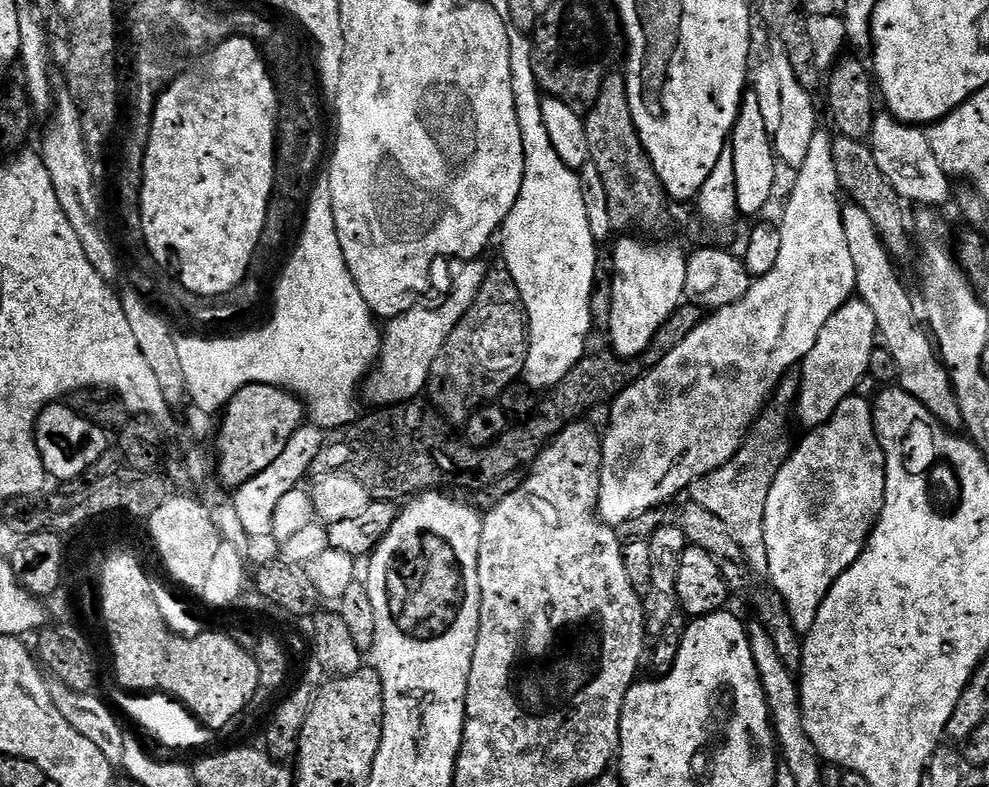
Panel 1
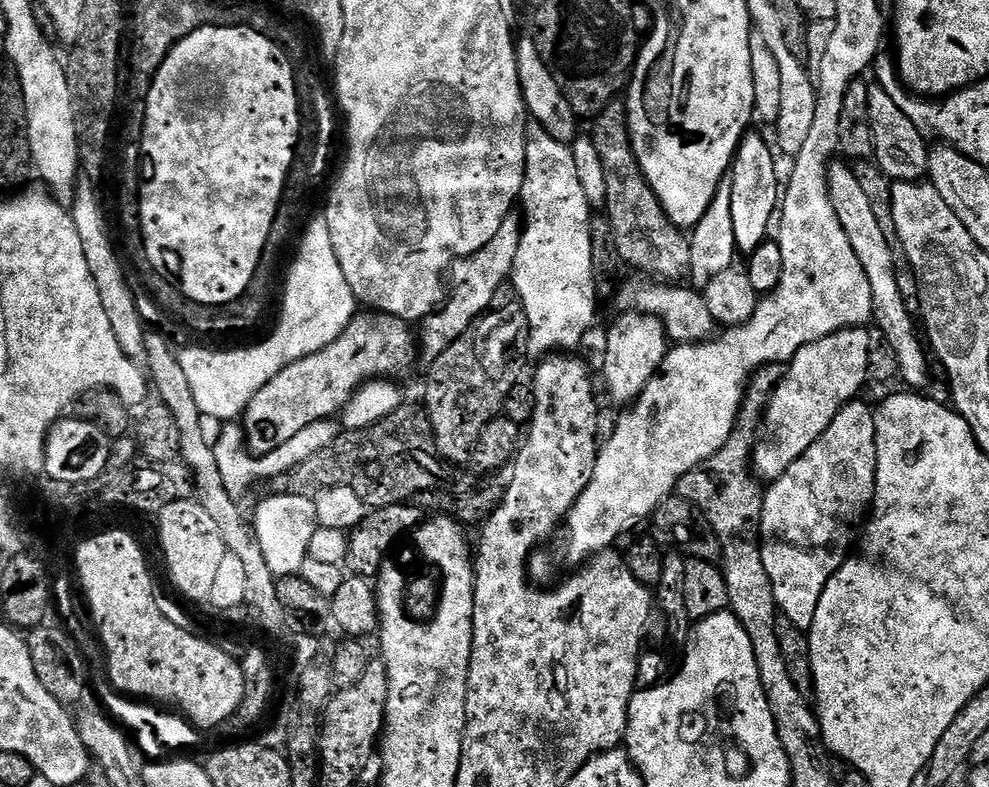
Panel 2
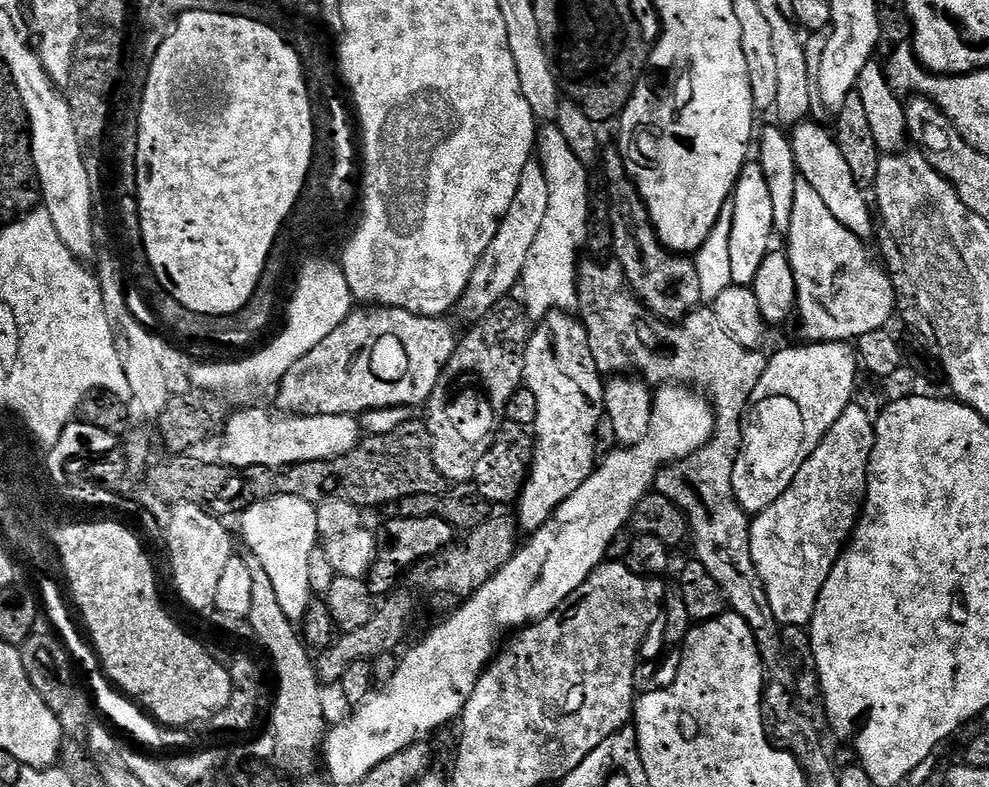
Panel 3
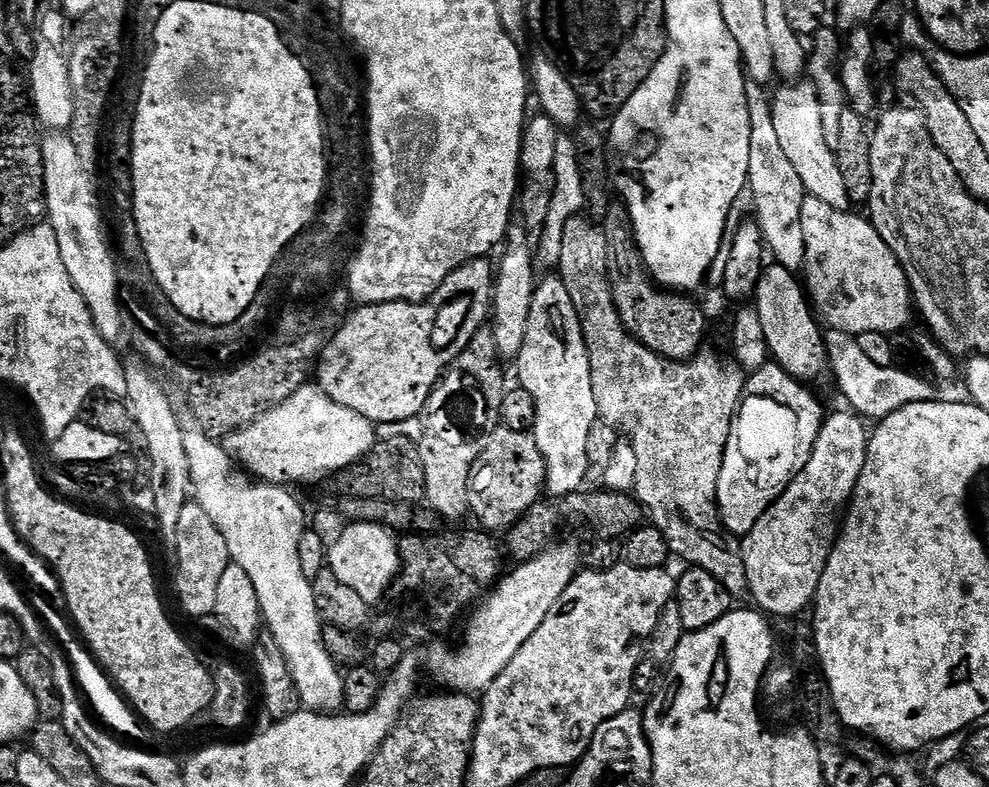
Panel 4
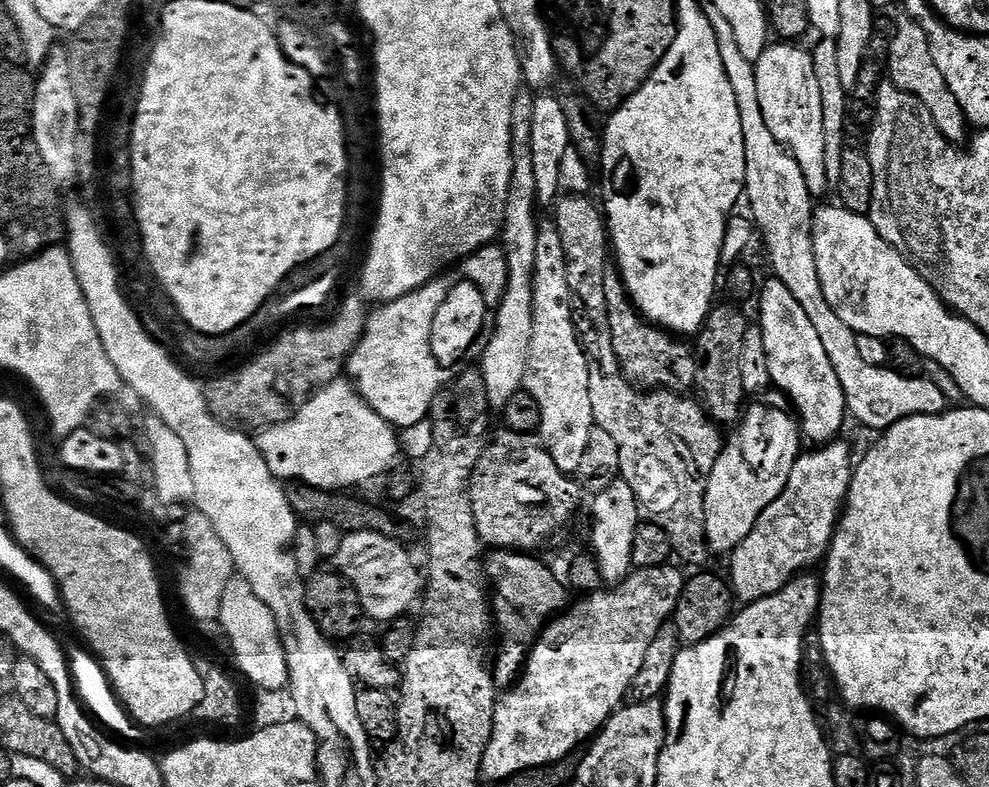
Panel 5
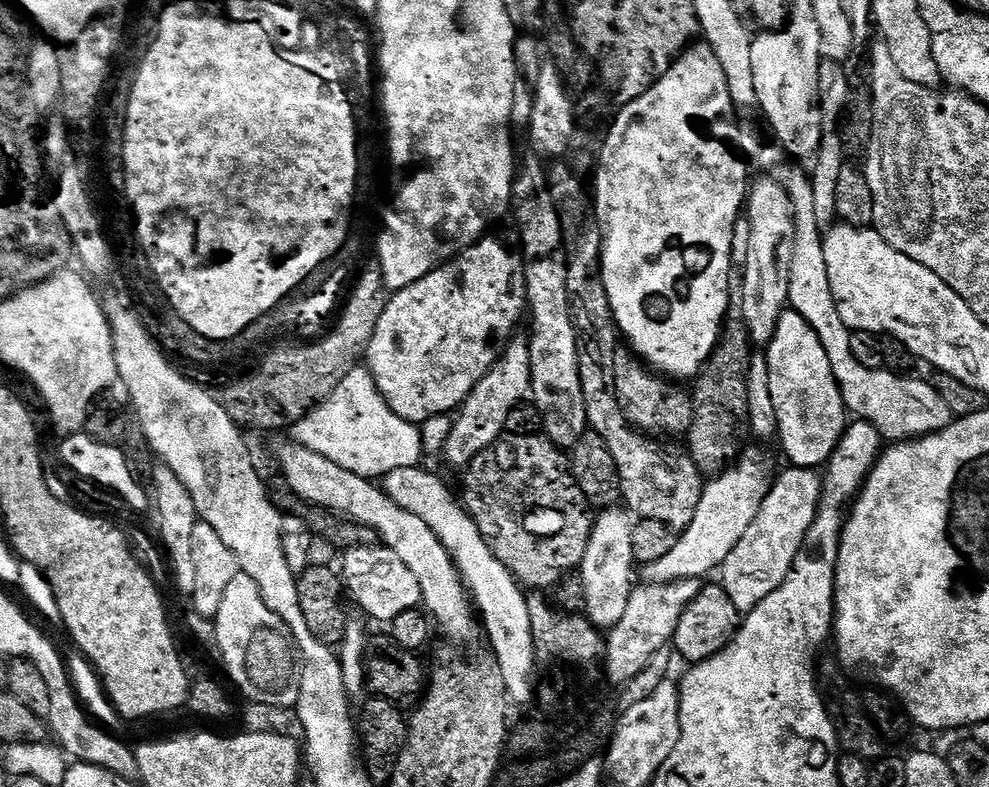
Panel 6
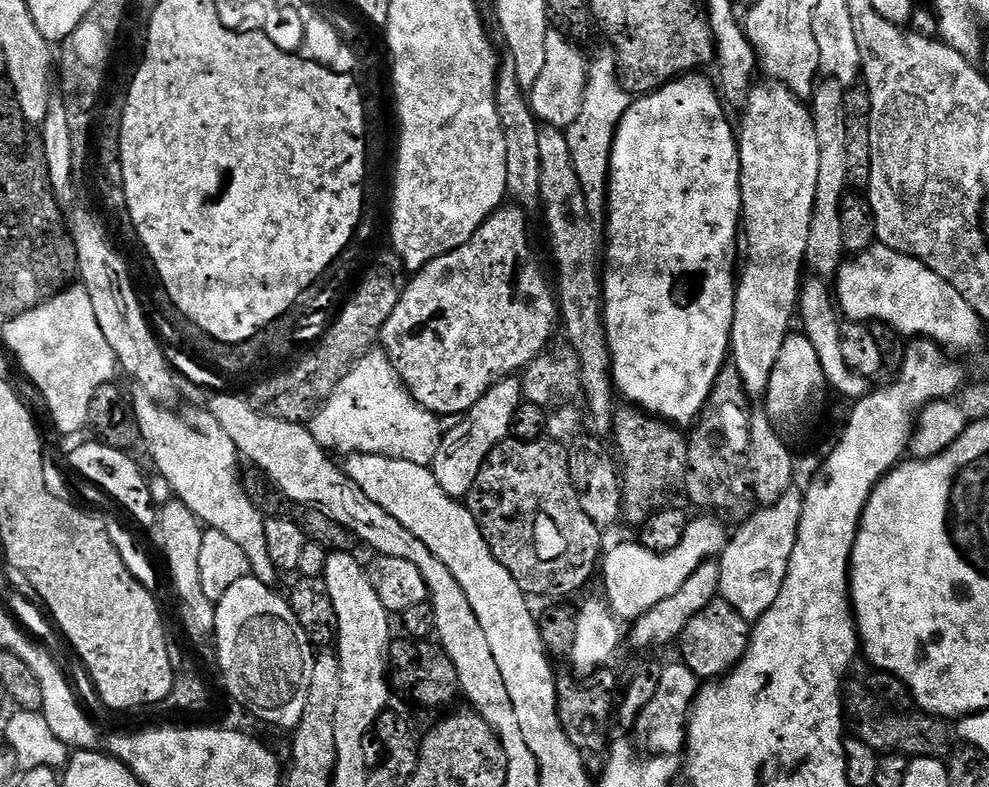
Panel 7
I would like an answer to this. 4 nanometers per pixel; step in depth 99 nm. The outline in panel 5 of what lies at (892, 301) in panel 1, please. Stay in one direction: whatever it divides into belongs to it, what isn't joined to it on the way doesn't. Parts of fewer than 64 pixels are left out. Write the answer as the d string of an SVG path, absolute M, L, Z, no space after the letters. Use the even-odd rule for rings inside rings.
M772 42L762 54L762 58L754 61L756 65L756 81L758 82L758 103L762 106L762 115L766 118L766 126L770 126L770 134L778 138L778 142L798 162L798 170L802 170L802 178L806 178L806 186L813 197L820 198L824 191L829 191L825 165L825 135L823 134L822 97L818 88L817 75L814 74L812 53L808 48L799 48L796 42Z

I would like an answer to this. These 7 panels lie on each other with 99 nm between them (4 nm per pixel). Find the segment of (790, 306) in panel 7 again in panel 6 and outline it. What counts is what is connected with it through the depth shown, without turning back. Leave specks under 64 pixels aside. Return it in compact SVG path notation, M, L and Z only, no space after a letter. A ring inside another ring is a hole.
M760 178L751 185L746 201L746 220L748 216L748 253L744 256L744 289L740 292L740 312L748 339L753 345L766 346L774 338L774 330L778 326L778 318L789 307L788 274L790 258L794 252L794 214L788 192L775 178Z

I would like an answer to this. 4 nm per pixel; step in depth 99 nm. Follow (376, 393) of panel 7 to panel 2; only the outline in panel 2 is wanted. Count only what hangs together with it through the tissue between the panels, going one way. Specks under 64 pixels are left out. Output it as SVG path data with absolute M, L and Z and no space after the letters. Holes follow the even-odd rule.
M335 419L310 422L310 426L306 426L306 430L294 434L294 438L290 438L290 442L278 446L278 450L265 456L258 456L248 451L248 442L244 438L244 430L239 423L228 422L221 428L224 429L217 434L216 440L214 436L212 449L214 458L218 458L218 471L222 473L222 482L226 482L226 490L233 498L241 498L240 496L246 495L251 490L252 484L258 483L259 480L270 482L274 477L288 472L291 468L297 468L299 464L306 462L306 458L314 458L314 454L325 452L332 446L338 435L338 424Z

